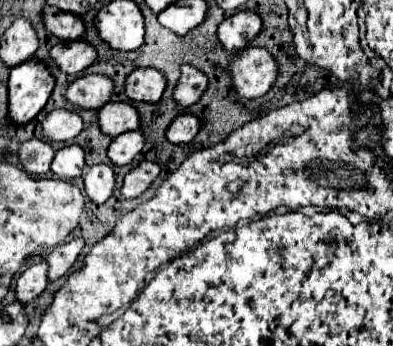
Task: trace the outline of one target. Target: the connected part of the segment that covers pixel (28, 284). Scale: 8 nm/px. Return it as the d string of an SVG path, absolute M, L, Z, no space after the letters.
M42 260L30 268L26 268L18 282L16 282L16 298L22 302L22 304L28 304L32 302L36 296L40 296L48 284L48 264Z

